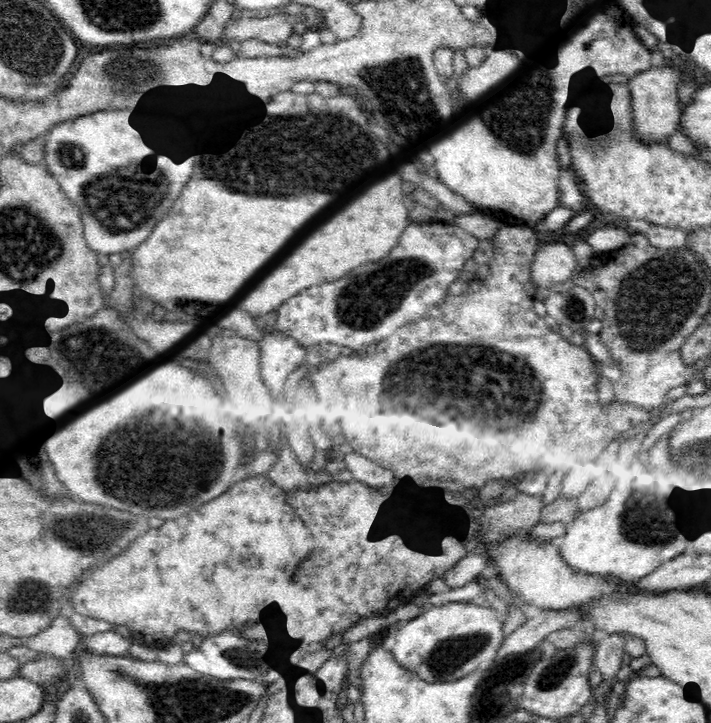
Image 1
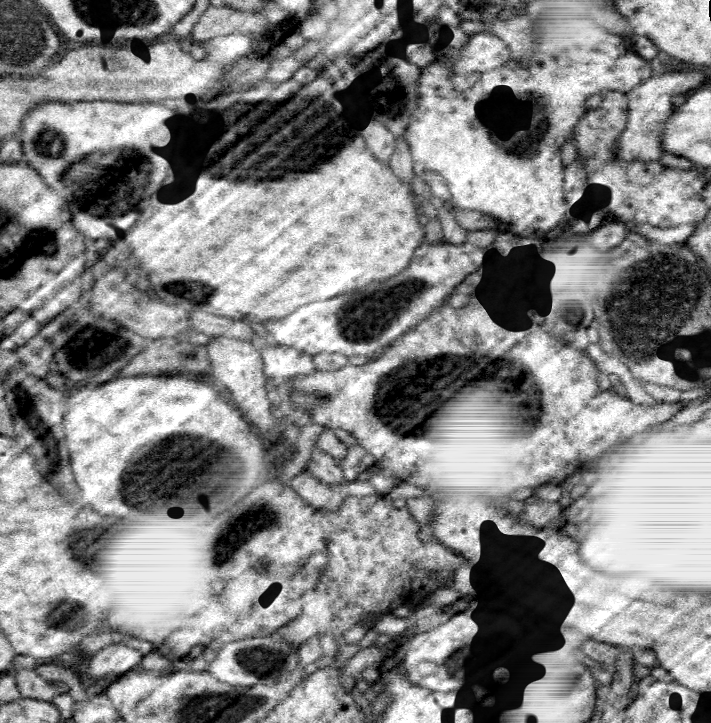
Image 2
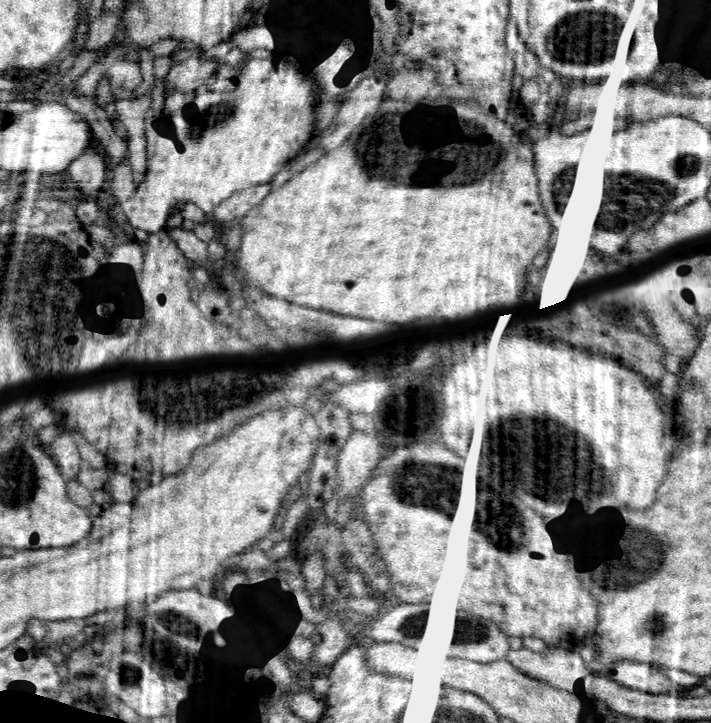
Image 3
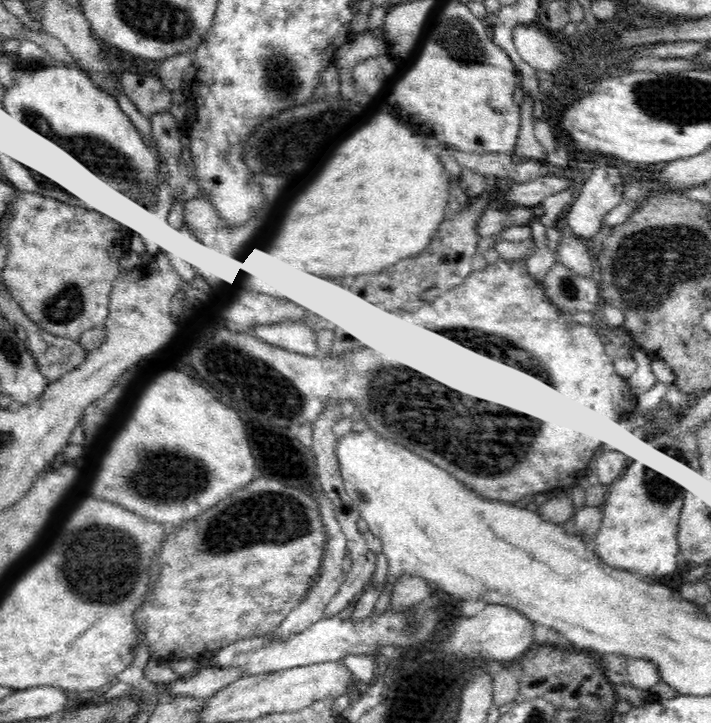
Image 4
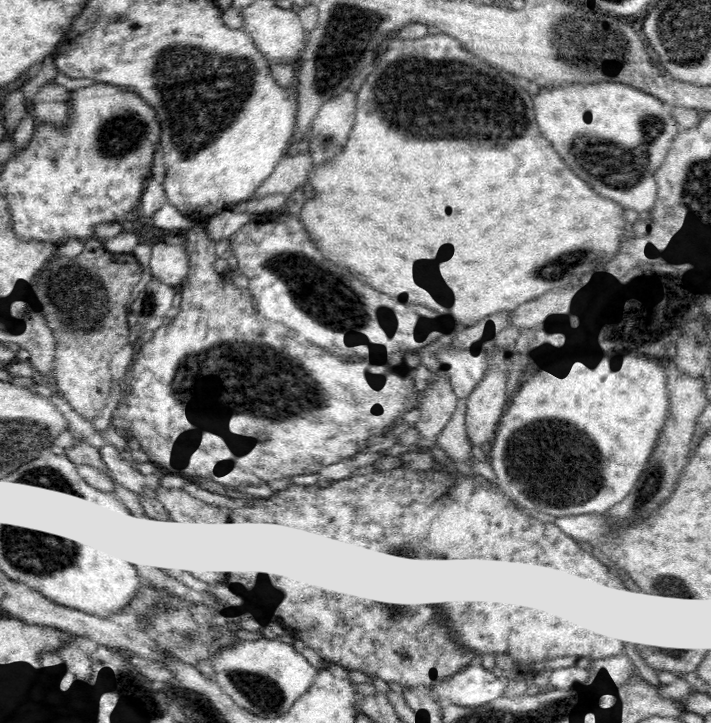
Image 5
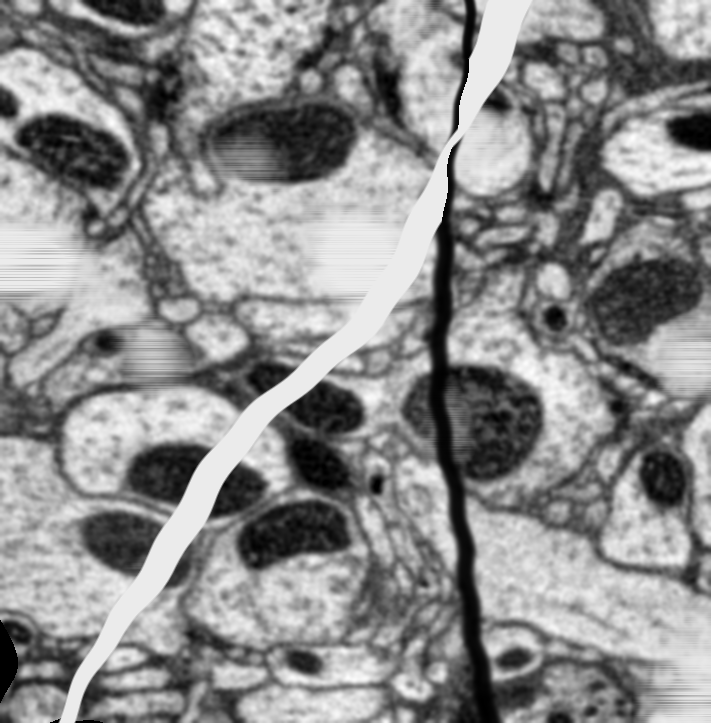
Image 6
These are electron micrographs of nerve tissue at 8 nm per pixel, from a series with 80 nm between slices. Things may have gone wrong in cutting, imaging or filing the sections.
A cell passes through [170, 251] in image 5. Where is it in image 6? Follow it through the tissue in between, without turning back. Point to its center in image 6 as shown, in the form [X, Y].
[553, 279]

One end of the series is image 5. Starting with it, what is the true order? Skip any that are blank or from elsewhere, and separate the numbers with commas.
5, 1, 2, 3, 6, 4

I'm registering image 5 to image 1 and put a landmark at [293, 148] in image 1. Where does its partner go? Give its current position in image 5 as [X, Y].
[444, 95]

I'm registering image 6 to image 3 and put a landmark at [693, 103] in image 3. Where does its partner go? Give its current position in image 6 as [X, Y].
[2, 33]

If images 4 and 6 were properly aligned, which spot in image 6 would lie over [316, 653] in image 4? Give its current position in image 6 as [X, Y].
[372, 676]

